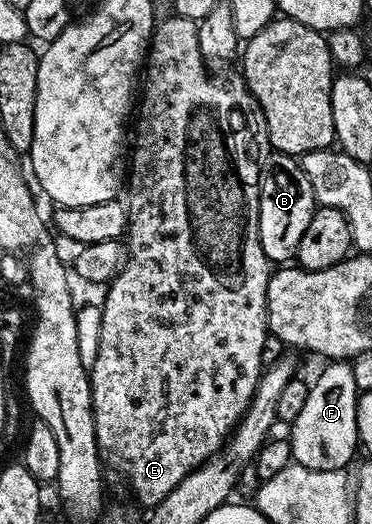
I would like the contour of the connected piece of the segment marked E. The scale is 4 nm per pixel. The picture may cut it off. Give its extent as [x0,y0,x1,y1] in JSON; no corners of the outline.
[88,17,272,508]

